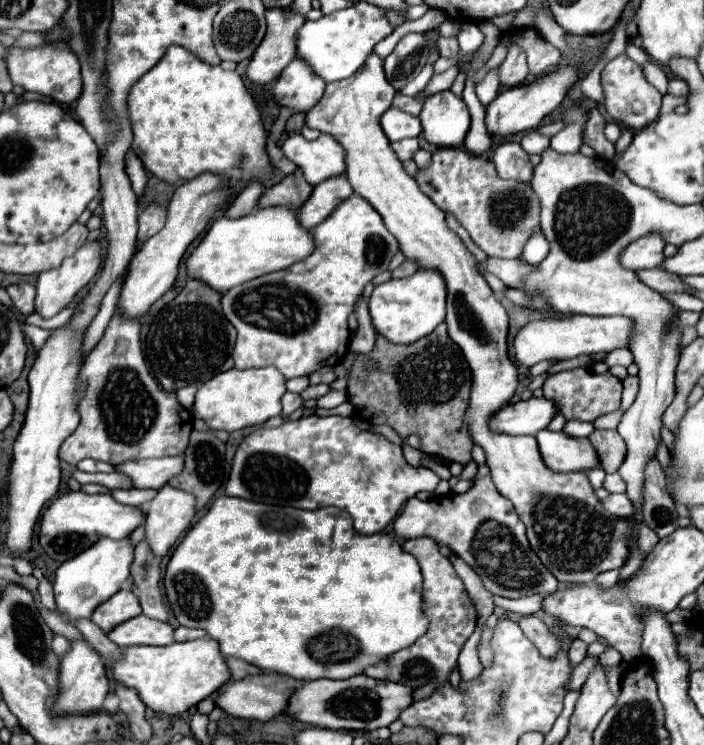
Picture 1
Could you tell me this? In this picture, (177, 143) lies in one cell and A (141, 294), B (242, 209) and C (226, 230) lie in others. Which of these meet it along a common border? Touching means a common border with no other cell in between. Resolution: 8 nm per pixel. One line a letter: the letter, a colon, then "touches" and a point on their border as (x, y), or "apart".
A: touches (209, 173)
B: touches (249, 182)
C: apart

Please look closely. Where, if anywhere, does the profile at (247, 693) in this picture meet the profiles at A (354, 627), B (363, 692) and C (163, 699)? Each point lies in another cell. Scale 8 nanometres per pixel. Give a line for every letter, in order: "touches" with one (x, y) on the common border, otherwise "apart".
A: touches (284, 674)
B: touches (290, 695)
C: touches (223, 684)

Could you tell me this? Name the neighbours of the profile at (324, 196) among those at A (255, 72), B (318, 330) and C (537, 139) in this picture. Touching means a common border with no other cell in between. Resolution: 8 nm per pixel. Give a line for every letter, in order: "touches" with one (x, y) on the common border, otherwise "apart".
A: apart
B: touches (331, 212)
C: apart

